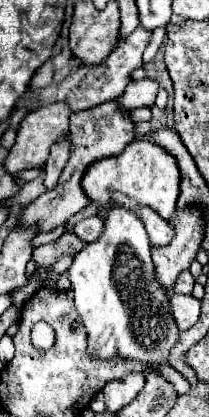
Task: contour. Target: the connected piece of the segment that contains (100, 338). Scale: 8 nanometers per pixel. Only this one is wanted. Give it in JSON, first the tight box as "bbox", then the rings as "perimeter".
{"bbox":[65,206,181,372],"perimeter":[[[107,206],[103,236],[87,244],[65,274],[75,294],[75,308],[87,330],[87,350],[91,356],[101,360],[131,358],[143,362],[145,372],[167,364],[167,354],[177,344],[181,332],[171,314],[171,292],[157,280],[149,236],[143,222],[131,210]]]}

